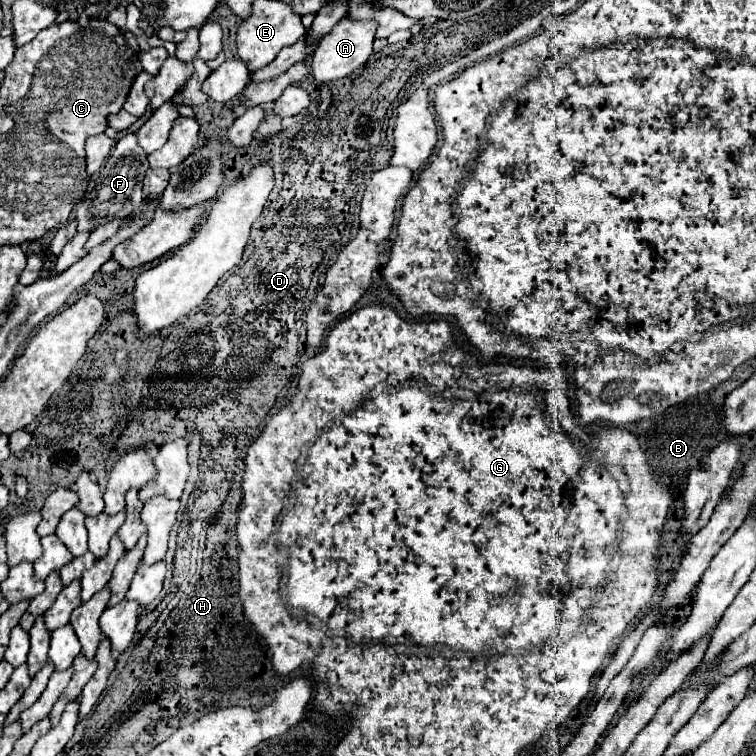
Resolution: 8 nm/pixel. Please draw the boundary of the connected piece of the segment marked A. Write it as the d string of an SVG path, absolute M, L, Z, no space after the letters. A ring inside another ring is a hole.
M349 17L341 19L337 27L329 35L325 35L311 59L313 65L313 77L319 81L335 81L341 77L347 77L357 67L361 67L367 61L367 55L373 53L373 39L375 39L377 25L373 21L353 21Z

